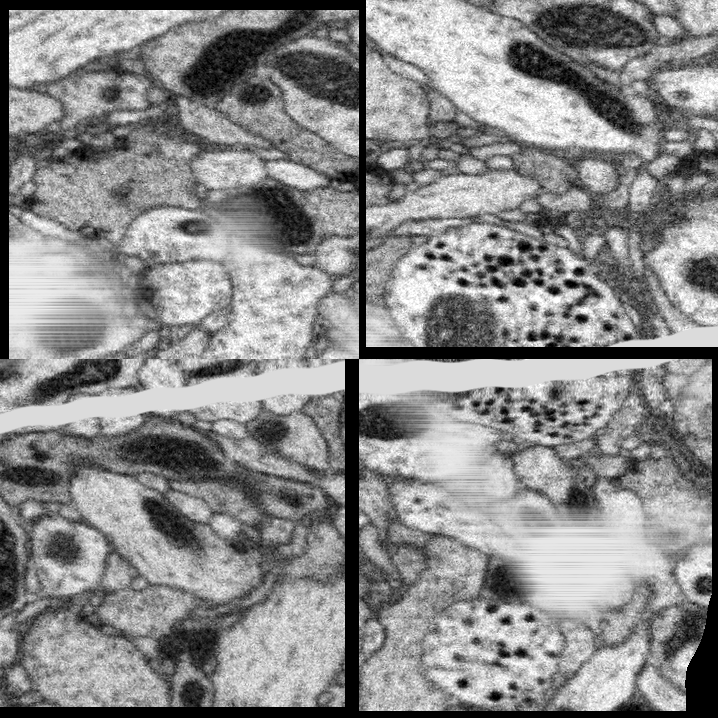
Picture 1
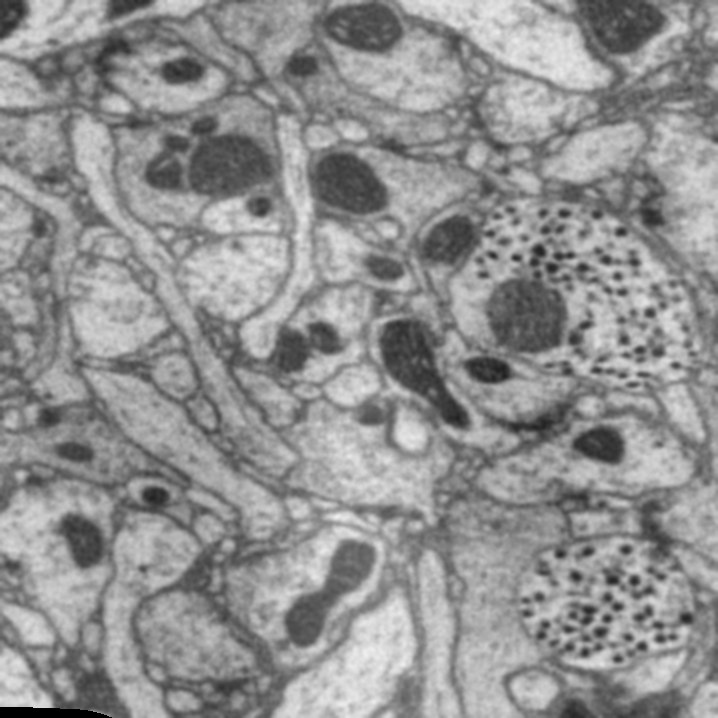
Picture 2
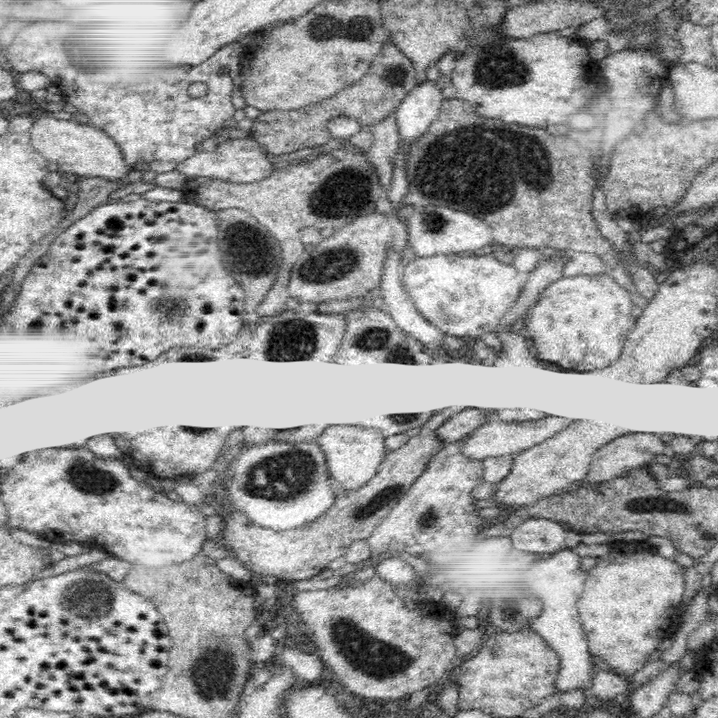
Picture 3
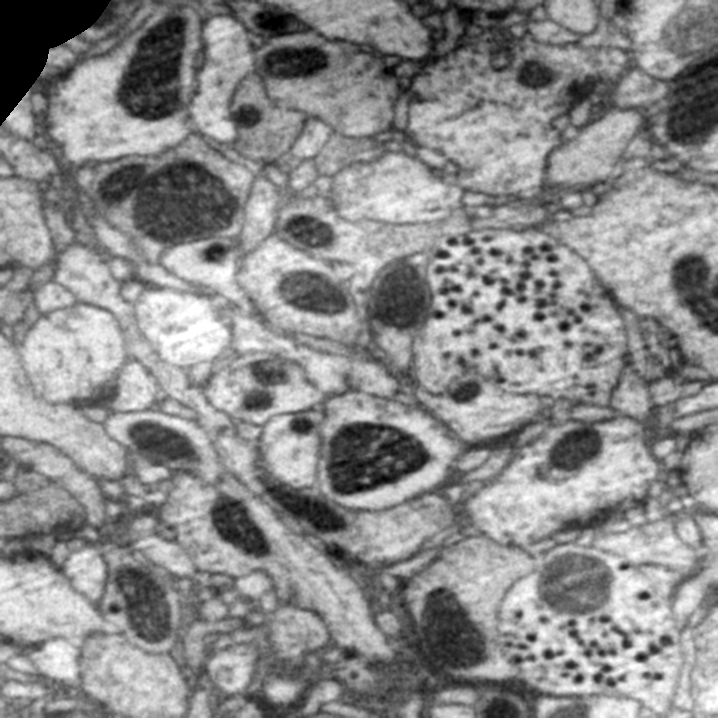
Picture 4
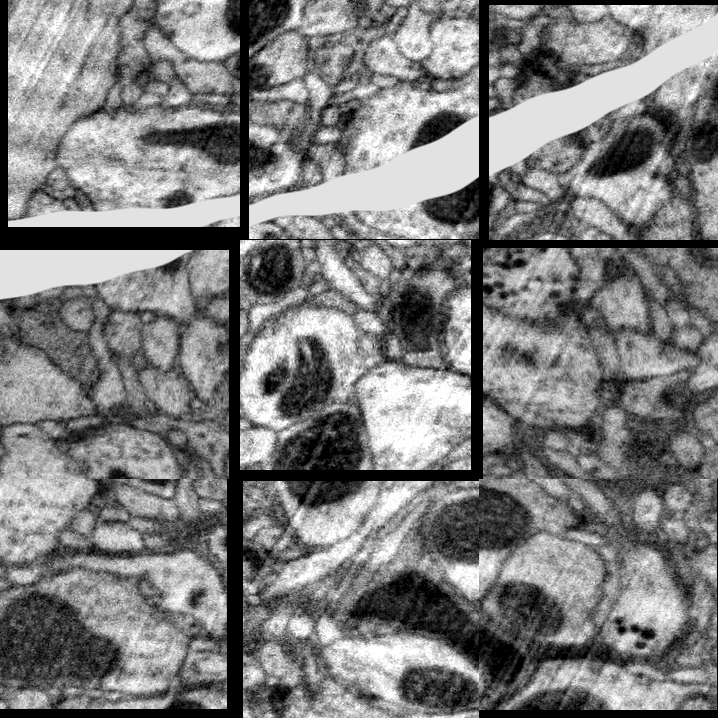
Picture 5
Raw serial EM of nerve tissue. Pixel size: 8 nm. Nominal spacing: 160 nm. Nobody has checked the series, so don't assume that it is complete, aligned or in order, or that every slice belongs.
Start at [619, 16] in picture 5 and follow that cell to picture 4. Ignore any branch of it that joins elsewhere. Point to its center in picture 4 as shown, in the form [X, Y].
[575, 9]

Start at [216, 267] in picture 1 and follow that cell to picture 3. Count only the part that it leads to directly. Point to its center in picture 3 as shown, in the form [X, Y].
[462, 298]

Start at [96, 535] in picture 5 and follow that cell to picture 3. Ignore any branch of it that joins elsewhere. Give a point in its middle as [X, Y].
[556, 579]

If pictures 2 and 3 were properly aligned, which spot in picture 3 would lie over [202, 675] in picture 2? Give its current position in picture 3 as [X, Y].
[487, 711]

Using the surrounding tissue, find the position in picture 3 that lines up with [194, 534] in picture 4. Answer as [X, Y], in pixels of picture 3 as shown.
[465, 537]

